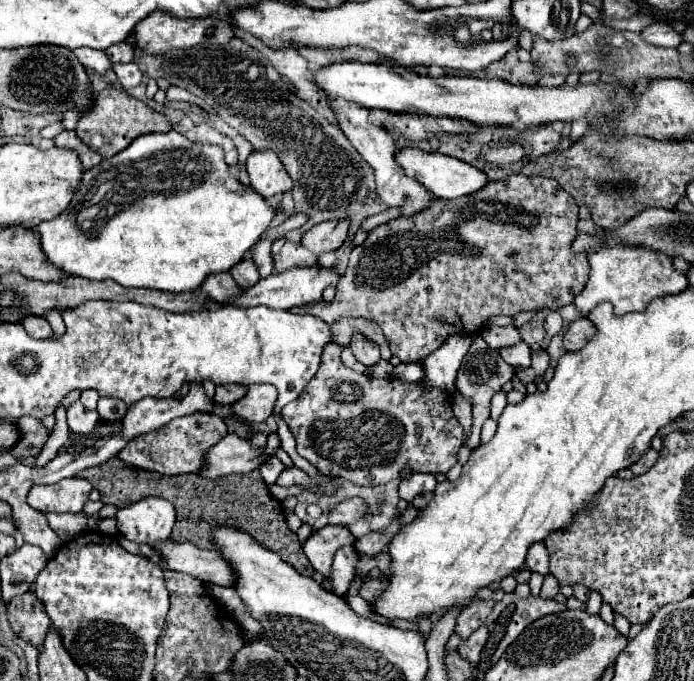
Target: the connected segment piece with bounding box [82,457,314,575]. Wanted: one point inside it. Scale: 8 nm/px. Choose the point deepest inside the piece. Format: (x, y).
(244, 501)

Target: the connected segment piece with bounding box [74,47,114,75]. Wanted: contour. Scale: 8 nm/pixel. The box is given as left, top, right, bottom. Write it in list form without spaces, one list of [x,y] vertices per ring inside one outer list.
[[[76,49],[74,55],[78,55],[78,59],[86,65],[86,69],[96,71],[100,75],[104,75],[106,71],[110,71],[114,67],[112,59],[106,55],[106,51],[94,51],[94,49]]]

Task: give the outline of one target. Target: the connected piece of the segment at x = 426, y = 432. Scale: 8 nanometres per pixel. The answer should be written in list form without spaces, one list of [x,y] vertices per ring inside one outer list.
[[[330,343],[324,347],[324,353],[322,353],[322,361],[320,361],[320,367],[316,371],[316,375],[310,379],[310,383],[304,387],[302,395],[298,395],[294,401],[290,401],[284,409],[282,409],[282,415],[284,415],[284,421],[288,423],[294,439],[296,439],[296,445],[298,445],[298,455],[304,457],[306,461],[310,461],[320,473],[324,475],[330,475],[330,477],[342,477],[342,479],[348,479],[356,485],[384,485],[392,479],[400,479],[402,471],[408,467],[410,471],[414,473],[448,473],[458,461],[456,461],[456,453],[458,449],[462,447],[462,427],[460,423],[456,421],[454,413],[452,413],[452,397],[442,393],[442,391],[422,391],[418,387],[418,383],[404,383],[400,381],[398,377],[384,377],[384,379],[372,379],[372,377],[366,377],[362,373],[356,373],[352,369],[348,369],[342,361],[340,361],[340,351],[342,347],[336,345],[336,343]]]

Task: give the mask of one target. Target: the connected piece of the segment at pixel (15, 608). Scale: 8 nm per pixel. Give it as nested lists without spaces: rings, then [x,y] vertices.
[[[26,591],[8,603],[8,621],[10,627],[32,645],[40,645],[50,627],[50,617],[34,591]]]

